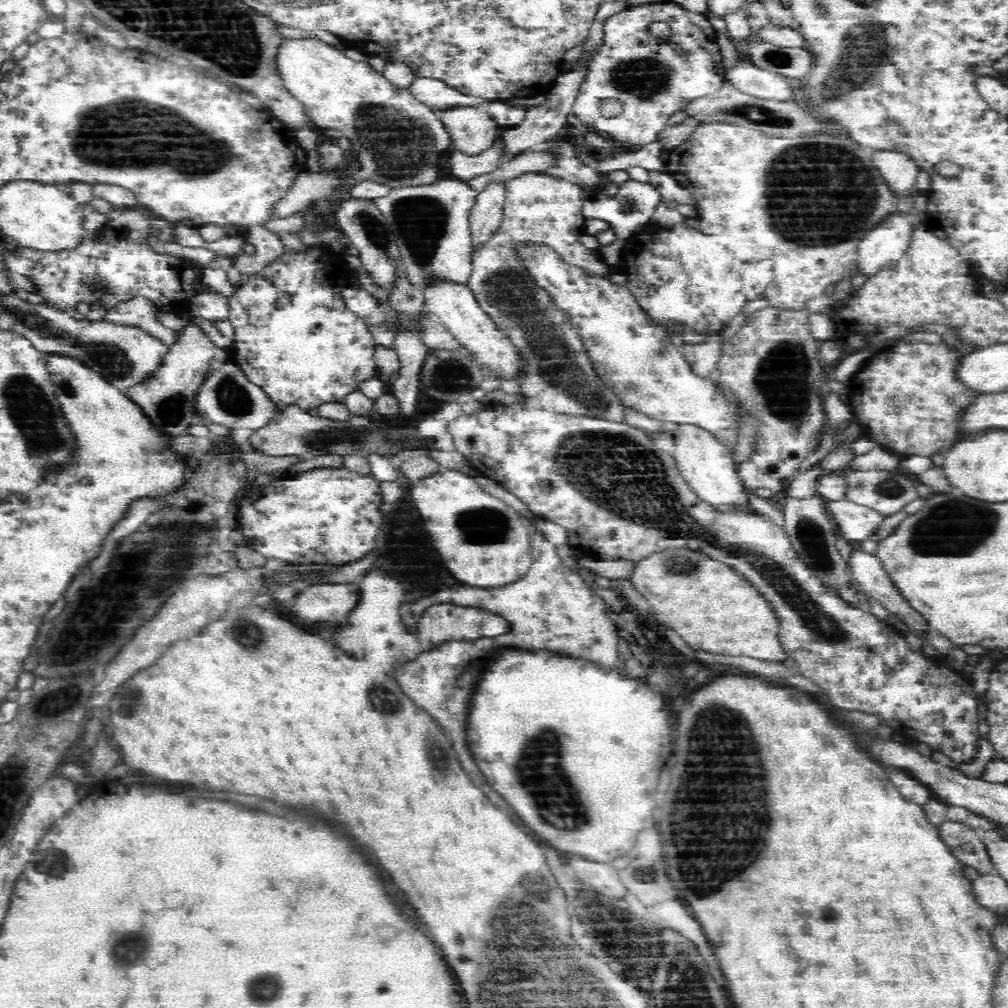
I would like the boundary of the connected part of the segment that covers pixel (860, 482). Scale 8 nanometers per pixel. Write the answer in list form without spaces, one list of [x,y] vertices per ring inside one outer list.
[[[852,470],[846,473],[846,479],[848,479],[848,500],[861,506],[868,506],[881,514],[896,514],[904,511],[911,502],[921,499],[916,484],[904,474],[886,470]]]

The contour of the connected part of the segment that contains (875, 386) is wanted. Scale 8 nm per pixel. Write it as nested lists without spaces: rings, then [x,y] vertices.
[[[898,341],[893,346],[889,345],[886,351],[869,359],[857,376],[847,384],[848,406],[853,420],[862,427],[861,437],[872,440],[877,446],[899,457],[910,455],[928,458],[939,453],[940,448],[949,448],[960,442],[967,436],[962,420],[966,418],[966,413],[972,406],[985,396],[984,392],[974,390],[959,378],[964,360],[964,352],[943,341],[940,344]]]

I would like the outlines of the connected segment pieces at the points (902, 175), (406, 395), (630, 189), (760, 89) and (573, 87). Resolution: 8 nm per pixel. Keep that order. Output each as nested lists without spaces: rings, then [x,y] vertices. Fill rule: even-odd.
[[[877,149],[873,153],[873,161],[886,179],[886,183],[898,193],[898,196],[910,194],[921,171],[920,165],[910,154],[896,149]]]
[[[402,334],[395,342],[395,353],[400,363],[398,378],[393,385],[393,392],[400,402],[404,414],[410,414],[416,406],[416,398],[421,390],[420,375],[430,352],[419,344],[419,337],[414,334]]]
[[[628,180],[618,185],[618,191],[614,196],[603,195],[599,191],[595,191],[594,193],[586,194],[583,199],[584,216],[604,220],[610,226],[610,230],[614,232],[614,240],[610,244],[606,244],[606,246],[600,245],[598,248],[598,252],[601,253],[606,264],[613,266],[614,270],[623,268],[621,250],[625,248],[625,245],[633,237],[637,237],[643,225],[650,222],[650,218],[652,218],[658,204],[663,201],[658,189],[650,183]]]
[[[742,58],[742,64],[738,68],[728,74],[728,80],[725,82],[730,82],[746,94],[767,101],[786,102],[794,98],[794,88],[786,77],[760,70],[745,58]]]
[[[578,65],[571,71],[561,73],[556,78],[553,89],[550,90],[544,103],[527,109],[524,120],[518,126],[501,131],[501,140],[508,147],[508,157],[515,155],[518,151],[525,148],[545,143],[546,141],[554,142],[554,136],[560,135],[560,132],[563,130],[562,128],[567,124],[567,115],[575,101],[575,94],[585,70],[585,65],[581,67]]]

